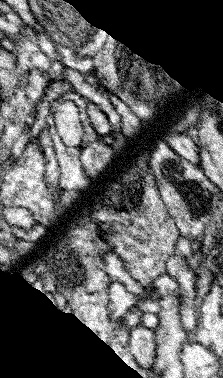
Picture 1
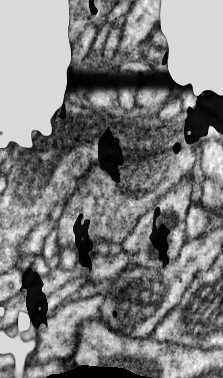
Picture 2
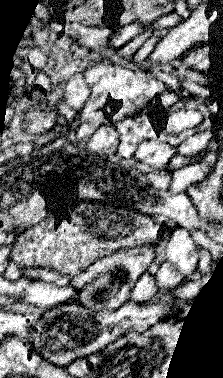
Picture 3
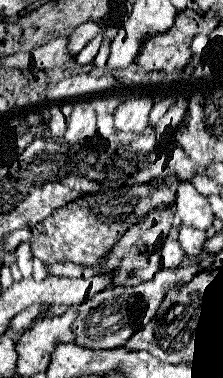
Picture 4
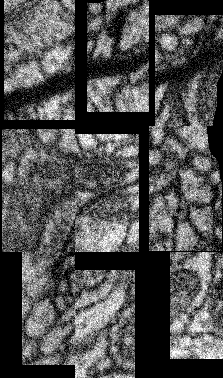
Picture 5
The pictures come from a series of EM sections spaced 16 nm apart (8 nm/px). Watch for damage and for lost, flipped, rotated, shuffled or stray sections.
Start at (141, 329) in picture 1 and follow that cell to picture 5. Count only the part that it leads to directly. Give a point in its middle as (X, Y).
(44, 314)

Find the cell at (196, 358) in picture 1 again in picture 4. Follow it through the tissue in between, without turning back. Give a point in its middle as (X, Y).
(4, 358)

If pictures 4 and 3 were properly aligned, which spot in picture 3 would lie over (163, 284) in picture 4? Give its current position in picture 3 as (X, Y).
(124, 318)

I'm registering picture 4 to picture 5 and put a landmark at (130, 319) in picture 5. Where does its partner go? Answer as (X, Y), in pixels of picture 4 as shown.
(110, 300)

